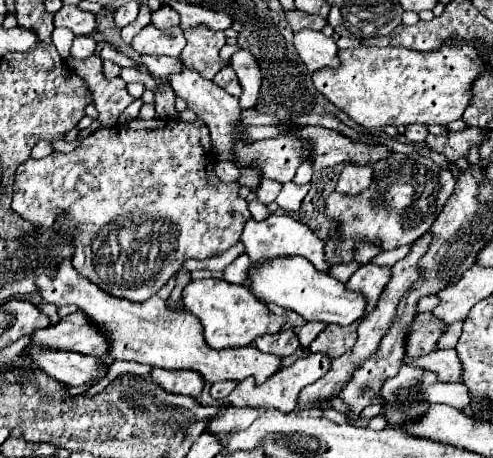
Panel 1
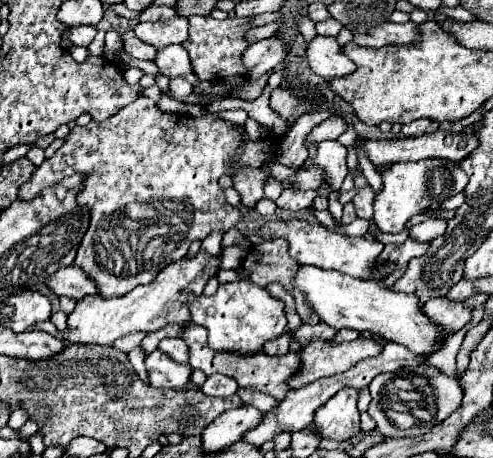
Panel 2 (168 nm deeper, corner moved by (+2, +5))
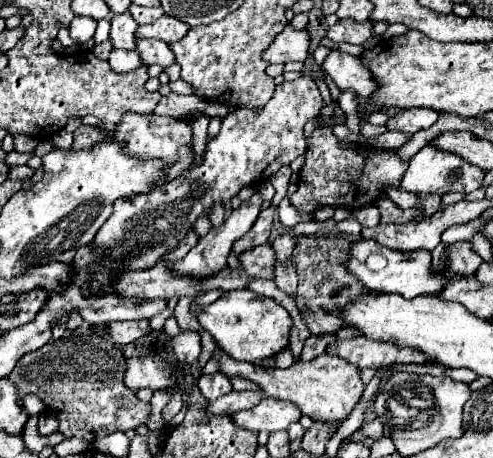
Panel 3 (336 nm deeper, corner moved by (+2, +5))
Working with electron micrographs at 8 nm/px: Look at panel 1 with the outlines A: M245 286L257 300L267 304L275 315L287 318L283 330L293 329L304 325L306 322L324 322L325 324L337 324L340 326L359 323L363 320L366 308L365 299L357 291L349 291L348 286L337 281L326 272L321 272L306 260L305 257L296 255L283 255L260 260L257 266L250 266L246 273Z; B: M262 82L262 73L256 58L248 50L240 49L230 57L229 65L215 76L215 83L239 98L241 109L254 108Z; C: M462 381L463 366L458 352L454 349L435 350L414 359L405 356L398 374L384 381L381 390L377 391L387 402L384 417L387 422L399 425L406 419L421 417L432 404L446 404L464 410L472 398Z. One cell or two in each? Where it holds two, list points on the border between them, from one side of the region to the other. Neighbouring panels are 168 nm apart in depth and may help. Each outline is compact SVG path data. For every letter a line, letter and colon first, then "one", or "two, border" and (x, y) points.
A: two, border (267, 304), (274, 303), (297, 312), (306, 321)
B: two, border (228, 66), (235, 73), (241, 86), (240, 97)
C: two, border (403, 364), (407, 363), (430, 369), (441, 381), (460, 382)

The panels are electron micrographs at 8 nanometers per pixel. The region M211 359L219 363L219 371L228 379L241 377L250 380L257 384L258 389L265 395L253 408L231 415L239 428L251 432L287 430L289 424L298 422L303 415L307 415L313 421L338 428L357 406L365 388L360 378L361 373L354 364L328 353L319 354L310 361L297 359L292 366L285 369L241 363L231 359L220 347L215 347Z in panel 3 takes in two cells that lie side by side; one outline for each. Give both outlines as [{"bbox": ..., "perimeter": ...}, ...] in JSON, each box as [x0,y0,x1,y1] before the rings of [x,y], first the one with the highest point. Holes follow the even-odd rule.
[{"bbox":[211,347,365,427],"perimeter":[[[215,347],[211,359],[219,363],[219,371],[228,379],[241,377],[250,380],[257,384],[265,397],[287,400],[298,407],[301,414],[307,415],[313,421],[331,424],[331,427],[341,426],[361,400],[365,388],[360,378],[361,373],[354,364],[328,353],[319,354],[310,361],[297,359],[292,366],[285,369],[241,363],[231,359],[220,347]]]},{"bbox":[231,397,302,433],"perimeter":[[[264,397],[253,408],[231,415],[233,422],[239,428],[245,428],[251,432],[265,431],[267,433],[287,430],[289,424],[298,422],[302,416],[300,409],[294,404],[272,397]]]}]

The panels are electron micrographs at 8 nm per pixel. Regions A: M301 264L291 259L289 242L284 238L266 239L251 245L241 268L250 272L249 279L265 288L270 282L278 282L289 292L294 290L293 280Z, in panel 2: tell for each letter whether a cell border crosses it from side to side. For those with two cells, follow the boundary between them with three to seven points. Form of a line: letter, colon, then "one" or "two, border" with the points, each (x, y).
A: one

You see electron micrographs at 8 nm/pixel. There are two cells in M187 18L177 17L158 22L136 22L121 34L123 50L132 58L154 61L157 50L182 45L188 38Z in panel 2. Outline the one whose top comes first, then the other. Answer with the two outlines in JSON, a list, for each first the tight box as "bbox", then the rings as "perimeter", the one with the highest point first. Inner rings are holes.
[{"bbox":[133,17,188,50],"perimeter":[[[177,17],[158,22],[136,22],[133,31],[142,42],[160,50],[165,46],[182,45],[188,38],[187,18]]]},{"bbox":[120,28,157,61],"perimeter":[[[132,28],[121,34],[120,38],[122,38],[122,44],[124,44],[123,50],[132,58],[154,61],[157,48],[151,47],[151,45],[139,40]]]}]

